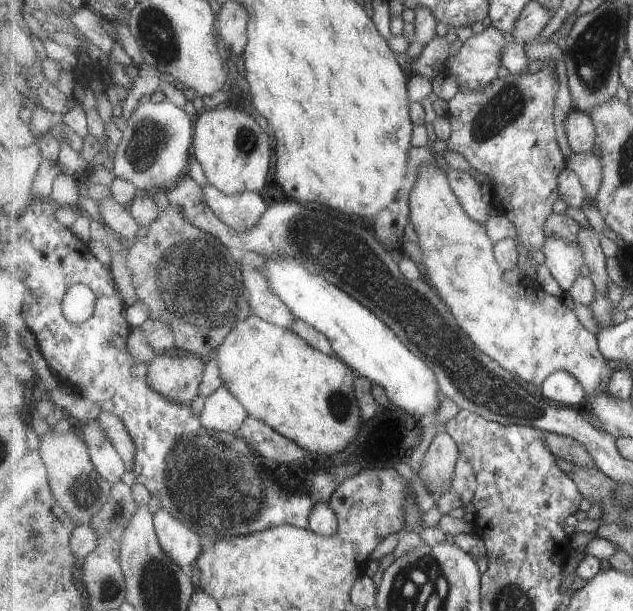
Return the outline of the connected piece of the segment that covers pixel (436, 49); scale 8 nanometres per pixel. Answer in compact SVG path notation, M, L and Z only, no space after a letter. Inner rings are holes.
M437 33L434 40L430 42L430 46L426 46L426 50L418 58L410 58L406 53L397 54L400 66L409 75L420 74L433 80L440 75L440 70L444 69L449 57L450 43L448 43L445 36L438 36Z

